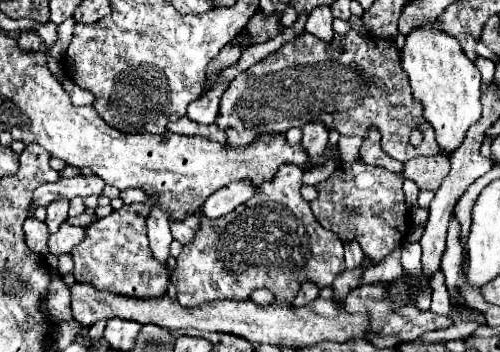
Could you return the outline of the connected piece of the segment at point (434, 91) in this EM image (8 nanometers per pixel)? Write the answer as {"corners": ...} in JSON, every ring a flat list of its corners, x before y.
{"corners":[[439,18,417,26,407,34,401,50,401,66,409,76,413,96,425,108,423,116,435,128,435,138,443,152,453,152,465,138,471,122,481,116,481,74,477,66,465,56,459,40,437,28]]}

